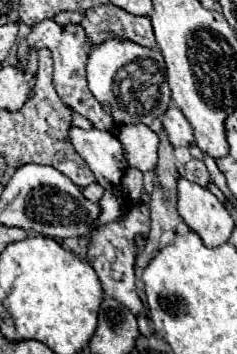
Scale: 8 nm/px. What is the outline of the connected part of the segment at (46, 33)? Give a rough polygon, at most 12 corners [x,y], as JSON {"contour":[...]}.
{"contour":[[43,20],[17,44],[31,48],[51,50],[53,86],[63,104],[95,128],[119,124],[87,88],[91,48],[81,24]]}

